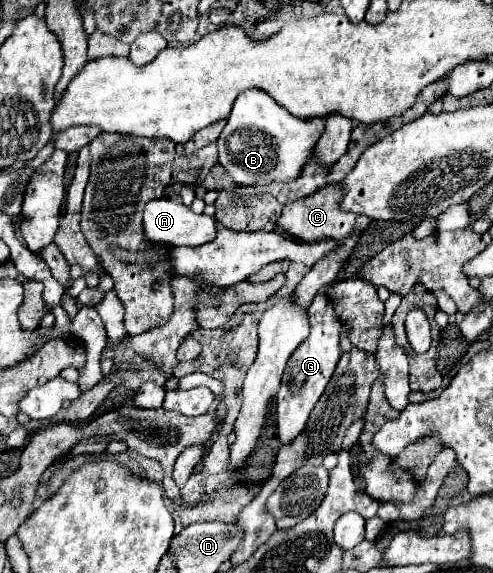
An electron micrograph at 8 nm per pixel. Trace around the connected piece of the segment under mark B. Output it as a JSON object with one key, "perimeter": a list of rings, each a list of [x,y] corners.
{"perimeter":[[[256,89],[244,91],[244,95],[236,99],[228,123],[218,137],[218,163],[232,177],[236,187],[288,183],[300,177],[322,133],[322,117],[300,119],[290,115],[272,97]]]}

